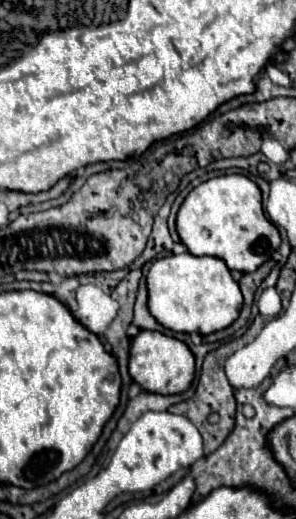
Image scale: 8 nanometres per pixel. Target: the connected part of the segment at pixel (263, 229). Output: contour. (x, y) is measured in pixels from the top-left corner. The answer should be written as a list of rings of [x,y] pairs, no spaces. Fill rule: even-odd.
[[[244,174],[218,176],[196,186],[178,210],[176,230],[190,254],[220,258],[236,272],[254,272],[280,246],[278,228],[264,216],[260,188]]]

